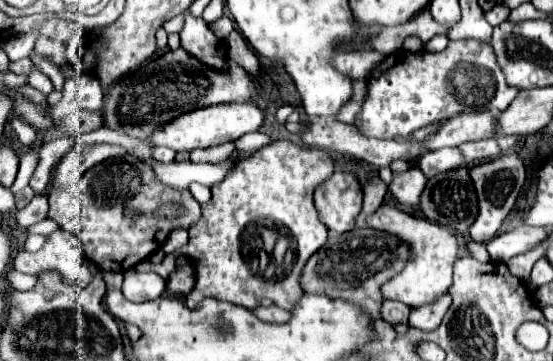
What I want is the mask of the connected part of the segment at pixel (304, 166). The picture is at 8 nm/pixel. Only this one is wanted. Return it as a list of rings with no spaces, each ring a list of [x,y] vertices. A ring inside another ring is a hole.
[[[274,140],[242,160],[226,180],[212,186],[212,200],[202,204],[202,218],[188,230],[190,240],[186,246],[168,254],[160,264],[148,264],[144,260],[136,270],[152,270],[167,280],[175,269],[176,256],[184,254],[192,260],[196,270],[196,286],[186,296],[186,306],[190,310],[198,308],[202,298],[220,298],[248,310],[258,308],[262,298],[270,298],[276,306],[290,310],[302,294],[300,278],[304,264],[326,244],[328,238],[328,228],[318,220],[314,190],[328,180],[332,172],[334,160],[328,152],[320,148],[304,148],[290,140]],[[258,220],[272,222],[280,236],[288,232],[290,244],[286,254],[290,254],[290,258],[286,260],[286,268],[276,268],[274,250],[272,246],[264,246],[262,222]],[[212,288],[216,288],[216,292],[212,292]]]

